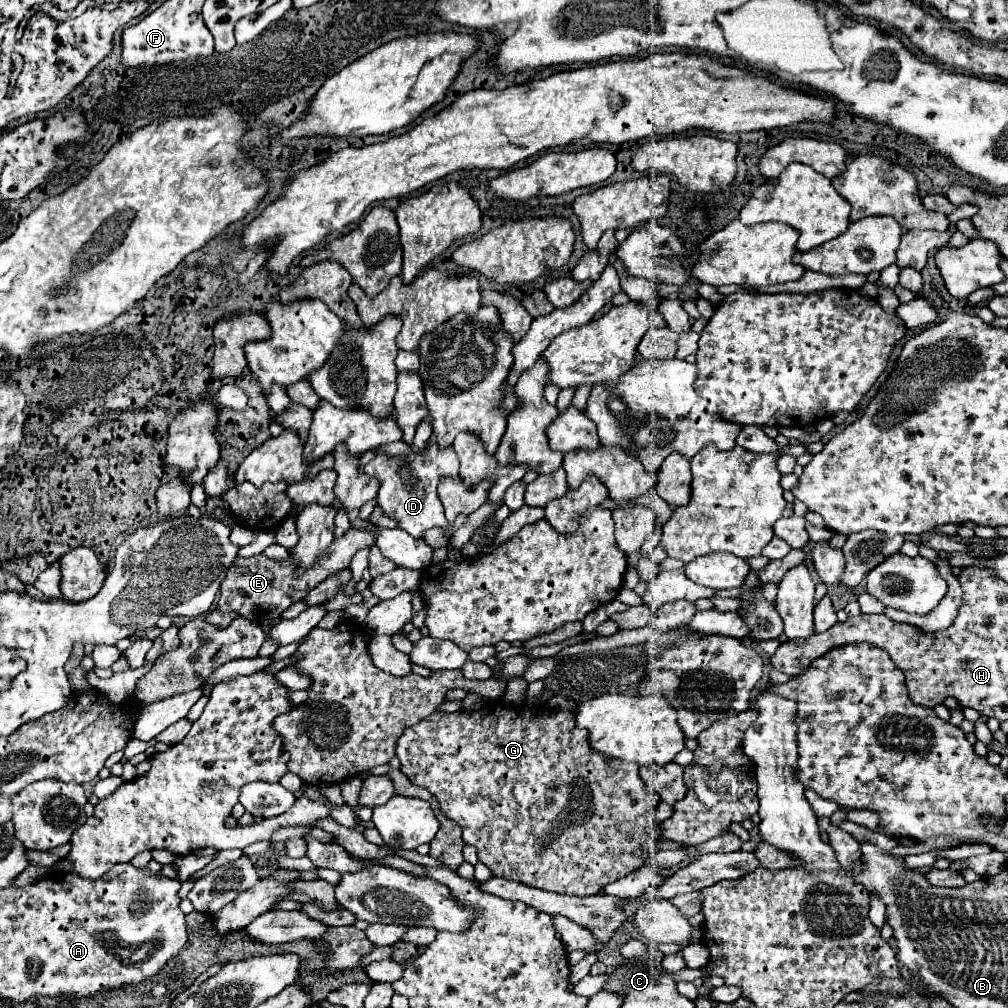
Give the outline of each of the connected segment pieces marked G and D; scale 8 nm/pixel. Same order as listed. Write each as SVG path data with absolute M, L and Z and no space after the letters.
M485 702L473 714L463 712L463 710L455 712L455 714L435 712L429 718L421 720L419 724L405 728L403 736L397 740L395 752L397 752L397 758L401 762L401 772L415 786L429 790L437 798L441 814L461 826L465 844L473 844L477 848L479 862L483 862L495 876L503 876L507 880L515 880L521 884L529 884L533 888L551 890L551 892L559 892L559 894L589 896L589 894L599 894L603 886L607 886L607 884L627 876L629 872L641 868L643 862L655 854L653 850L645 850L643 844L657 840L657 836L653 834L653 828L655 828L653 812L655 812L655 806L661 802L661 798L653 790L645 788L645 782L639 776L639 766L635 762L625 762L625 760L607 758L607 756L599 754L597 750L591 748L587 736L589 736L589 732L575 726L575 714L573 712L557 710L557 708L551 708L545 704L543 706L535 704L535 708L533 706L505 708L497 702Z
M435 436L427 440L425 448L421 452L411 452L407 456L387 456L387 454L375 454L369 464L363 468L369 476L377 476L381 480L379 484L379 506L383 508L385 514L389 514L393 520L399 522L399 528L407 530L411 536L421 538L425 530L441 526L449 534L453 534L467 516L459 516L455 524L449 524L445 514L443 514L443 504L437 496L437 484L441 476L459 476L459 458L453 450L453 446L441 450L435 442Z

